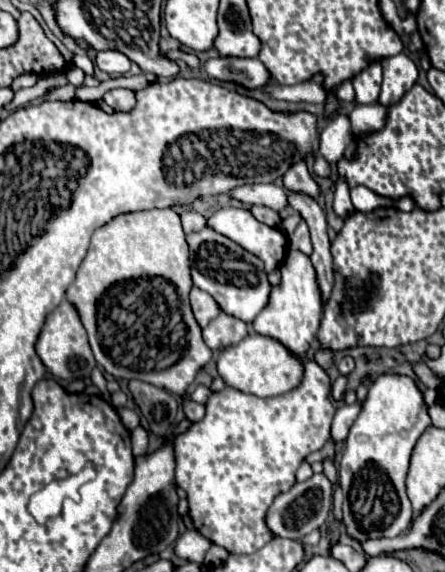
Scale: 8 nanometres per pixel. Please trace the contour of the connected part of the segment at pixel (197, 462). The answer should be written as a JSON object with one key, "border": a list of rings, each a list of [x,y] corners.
{"border":[[[305,360],[305,378],[301,386],[289,394],[259,398],[229,386],[221,392],[213,392],[207,400],[205,418],[193,422],[193,426],[175,440],[175,478],[187,492],[189,514],[195,528],[229,554],[253,554],[273,540],[275,534],[265,522],[267,510],[277,494],[295,484],[295,472],[305,456],[327,444],[333,416],[335,406],[331,404],[331,380],[317,362],[309,360]]]}

